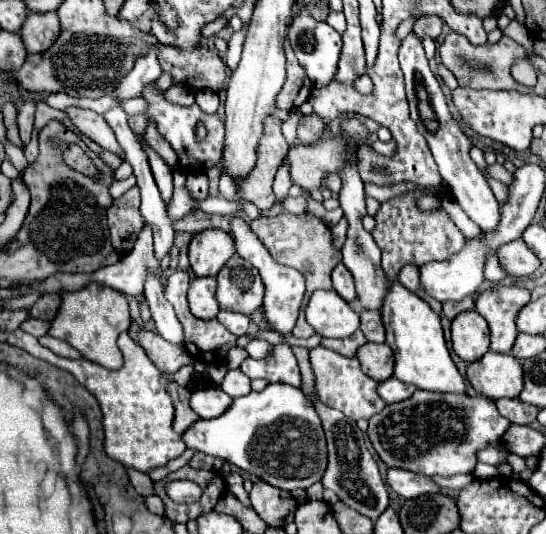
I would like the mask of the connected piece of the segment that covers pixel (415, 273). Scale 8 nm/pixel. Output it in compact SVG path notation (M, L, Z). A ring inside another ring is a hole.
M407 265L407 267L403 267L403 269L399 271L399 275L397 275L397 281L399 281L403 287L407 287L409 291L417 293L419 297L429 299L429 297L425 295L425 291L419 287L419 269L417 269L415 265Z

